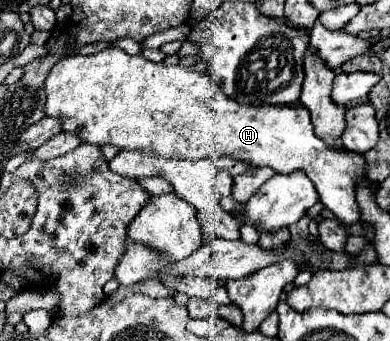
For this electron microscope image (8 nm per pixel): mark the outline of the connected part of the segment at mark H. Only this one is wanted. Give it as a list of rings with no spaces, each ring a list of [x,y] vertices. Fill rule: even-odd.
[[[105,48],[97,54],[65,56],[49,72],[45,80],[47,104],[45,116],[61,120],[63,132],[79,136],[81,142],[97,146],[117,146],[119,150],[145,150],[163,158],[199,160],[205,156],[235,156],[253,166],[269,166],[275,172],[289,174],[293,168],[303,170],[317,188],[319,200],[329,208],[343,224],[359,222],[359,208],[355,200],[355,180],[365,174],[365,158],[345,148],[329,148],[319,140],[311,126],[311,116],[305,106],[245,106],[235,104],[223,96],[207,72],[195,72],[183,66],[155,64],[141,54],[127,54],[121,48]]]

